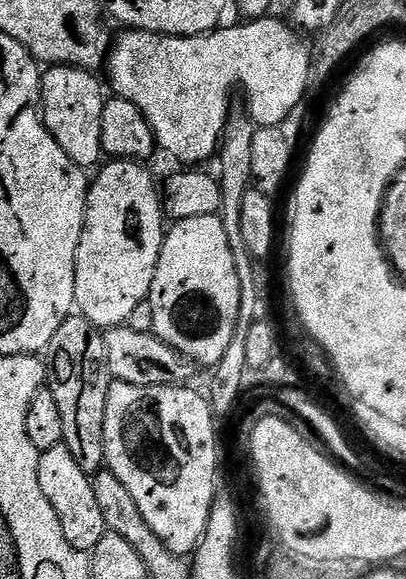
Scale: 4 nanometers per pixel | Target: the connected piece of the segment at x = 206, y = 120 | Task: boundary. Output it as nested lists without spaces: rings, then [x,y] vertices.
[[[265,16],[252,21],[245,21],[242,24],[244,26],[226,27],[227,25],[225,25],[223,28],[217,29],[211,34],[200,34],[196,38],[175,38],[169,34],[151,34],[145,30],[129,29],[127,32],[124,32],[128,34],[120,34],[117,38],[114,38],[106,55],[106,71],[108,70],[108,78],[112,81],[111,93],[115,97],[124,98],[126,101],[134,103],[140,109],[142,116],[146,116],[146,120],[150,124],[152,134],[156,138],[157,147],[161,151],[165,150],[170,157],[177,158],[180,162],[192,162],[188,164],[200,164],[196,162],[204,162],[207,158],[216,158],[218,147],[221,145],[224,137],[224,126],[227,123],[230,113],[228,97],[231,96],[232,89],[235,86],[241,86],[248,93],[248,106],[246,105],[246,110],[257,127],[281,127],[290,114],[305,101],[303,98],[304,93],[308,90],[308,81],[311,80],[312,74],[314,75],[314,54],[312,50],[308,51],[307,44],[299,38],[301,35],[288,22],[289,27],[286,23],[279,22],[278,19],[280,18],[276,16]]]

